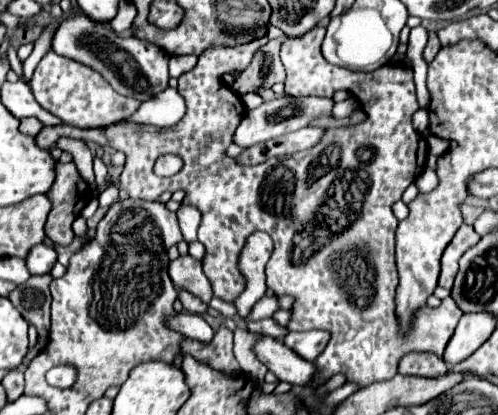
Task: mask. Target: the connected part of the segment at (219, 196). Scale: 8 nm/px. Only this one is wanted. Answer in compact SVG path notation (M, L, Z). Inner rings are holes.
M318 26L308 34L286 40L280 48L280 58L286 68L286 82L284 90L292 97L320 96L331 98L337 90L347 90L356 96L362 110L366 112L366 122L350 126L350 128L334 128L332 132L322 138L322 144L312 148L312 174L304 170L296 174L290 166L286 166L286 158L270 158L264 164L244 166L238 164L236 158L226 154L226 148L234 142L234 130L240 124L240 118L246 114L242 98L222 82L222 74L234 70L244 71L250 64L250 56L268 42L267 36L256 38L250 44L240 46L210 46L198 56L198 64L180 76L180 92L186 100L186 116L172 128L156 128L148 124L134 124L134 122L116 122L108 128L92 128L80 130L74 126L44 126L34 142L38 148L50 150L58 138L78 138L78 140L92 140L100 146L110 146L126 154L124 172L118 178L120 188L128 190L130 198L142 200L158 200L162 192L184 190L184 202L198 208L202 214L202 222L198 228L198 240L206 248L206 258L202 260L204 274L208 276L214 296L232 302L238 292L244 288L244 280L238 272L238 256L246 238L256 232L264 230L274 240L274 252L266 266L268 288L274 290L276 296L288 294L294 298L292 304L292 318L286 324L288 330L326 330L330 332L330 342L326 350L316 358L316 374L310 380L310 388L320 386L334 374L344 374L346 382L354 382L358 388L370 386L374 382L390 380L398 374L398 362L406 352L412 350L432 350L442 356L454 328L462 316L462 310L454 306L452 298L444 298L440 306L430 308L424 306L414 316L412 332L400 336L398 320L394 314L396 302L396 286L398 286L398 272L394 262L394 234L398 220L392 214L392 204L400 200L402 192L410 182L418 178L424 170L428 144L422 134L412 128L412 114L418 110L416 102L416 88L414 88L414 72L404 64L384 64L374 72L350 72L345 68L332 66L320 52L320 44L324 40L327 28ZM162 154L176 154L184 160L184 166L178 174L170 178L160 178L154 174L154 162Z

